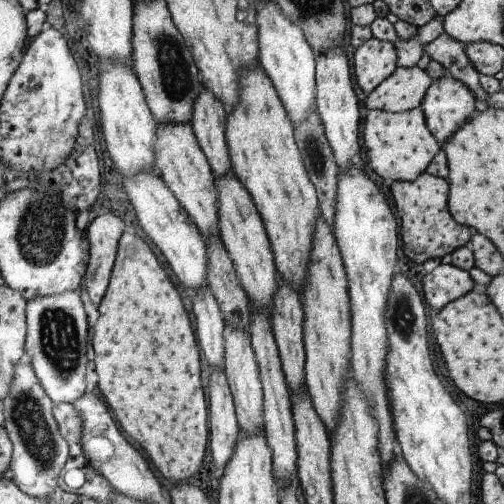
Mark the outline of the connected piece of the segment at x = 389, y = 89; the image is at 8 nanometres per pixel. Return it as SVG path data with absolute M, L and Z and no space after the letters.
M418 66L399 67L366 98L368 110L402 113L418 108L433 81Z

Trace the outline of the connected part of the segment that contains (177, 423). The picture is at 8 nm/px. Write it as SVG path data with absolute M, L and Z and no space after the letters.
M132 231L122 234L113 280L98 308L100 316L91 332L96 353L94 386L102 392L114 418L118 412L122 430L148 454L158 472L175 485L200 468L208 444L208 406L200 380L200 342L196 342L187 309L176 284L172 284L146 240L132 236Z

